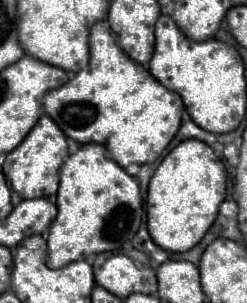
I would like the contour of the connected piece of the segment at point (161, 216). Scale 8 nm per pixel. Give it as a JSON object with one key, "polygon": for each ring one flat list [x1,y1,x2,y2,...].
{"polygon":[[185,139,181,141,175,149,169,151,169,155,161,161,161,165,157,167,157,171,151,177,149,183,149,193,147,193,147,227,149,227,149,235,151,239,165,251,173,251,173,253,183,253,189,251,191,247,195,247,203,235,207,233,207,229,213,225,215,217,217,217,217,209,219,203,225,199,225,167,221,163,221,159,215,155,215,151,199,141,199,139]]}

